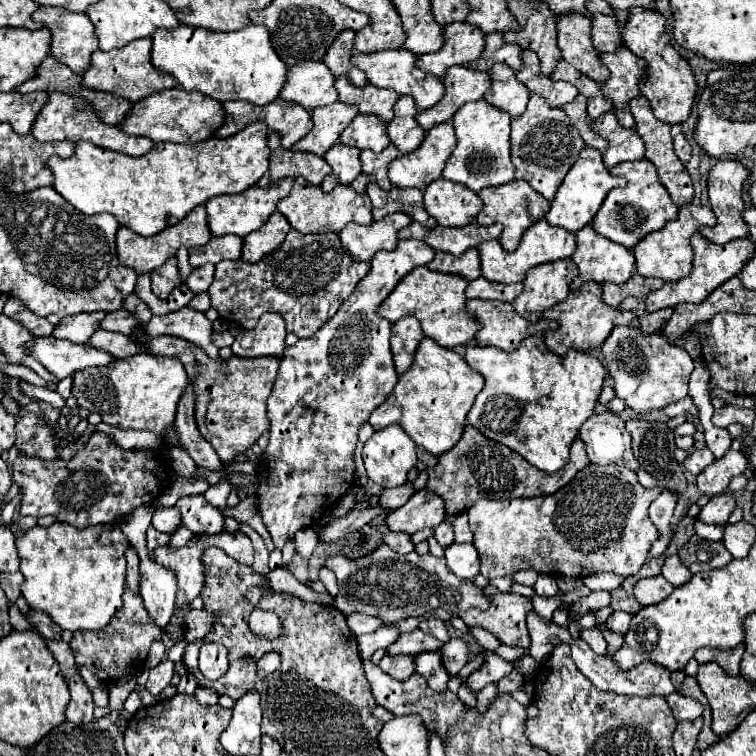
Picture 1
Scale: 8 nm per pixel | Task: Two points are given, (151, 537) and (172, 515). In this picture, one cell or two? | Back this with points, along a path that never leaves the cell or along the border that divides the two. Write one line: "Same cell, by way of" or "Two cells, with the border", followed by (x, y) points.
Two cells, with the border (152, 525), (156, 530), (160, 530), (160, 532), (168, 534), (173, 533)

